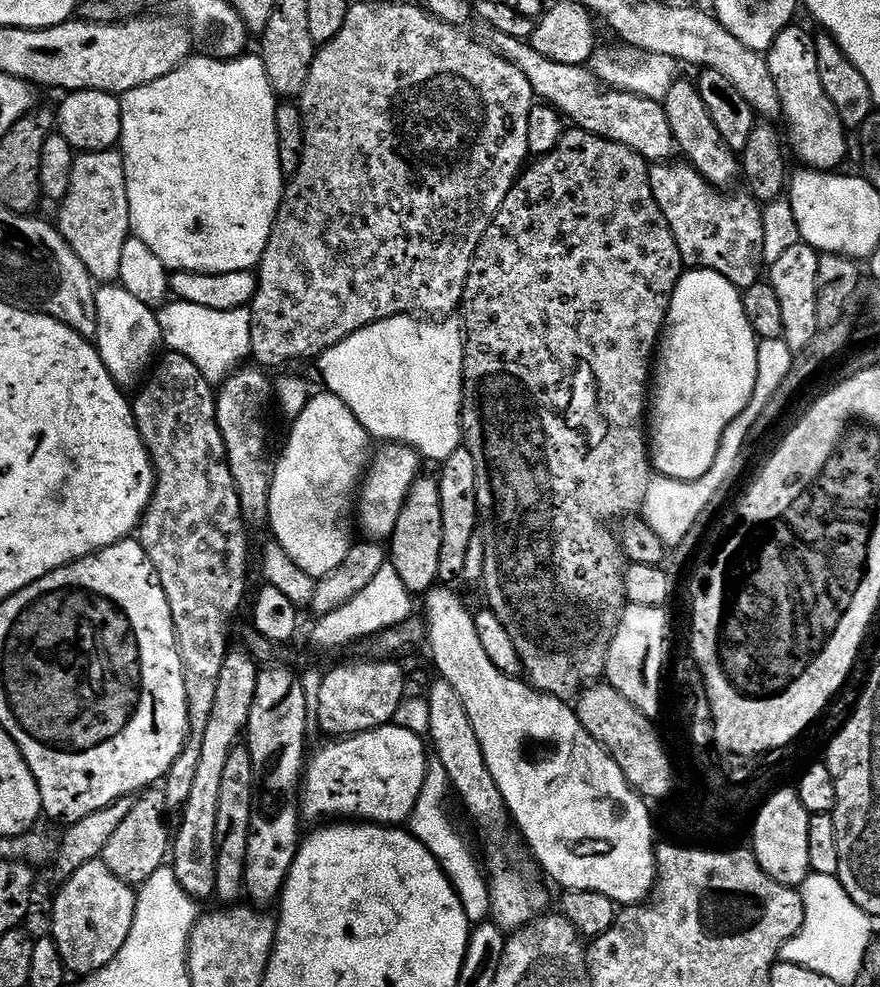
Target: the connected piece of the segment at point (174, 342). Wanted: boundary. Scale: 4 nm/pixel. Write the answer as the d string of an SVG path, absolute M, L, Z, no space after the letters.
M173 299L159 307L157 316L163 345L169 351L182 352L191 358L213 386L222 383L244 358L251 355L249 307L218 309Z

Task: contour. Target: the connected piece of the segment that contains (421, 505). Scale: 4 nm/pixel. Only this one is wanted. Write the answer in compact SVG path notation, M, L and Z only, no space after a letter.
M420 476L414 480L410 495L414 496L413 492L418 490L422 496L428 492L428 500L405 500L388 544L388 562L411 594L424 594L431 590L437 583L436 574L442 564L443 512L438 485L435 477Z

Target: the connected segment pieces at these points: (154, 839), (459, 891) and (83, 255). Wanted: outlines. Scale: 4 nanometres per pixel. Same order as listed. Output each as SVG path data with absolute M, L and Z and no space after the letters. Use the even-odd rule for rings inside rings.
M148 792L141 795L130 810L130 814L124 818L118 830L112 834L106 846L103 848L100 859L112 874L117 874L120 881L139 886L149 880L154 871L162 868L167 861L171 837L162 825L162 812L166 810L163 797Z
M420 801L408 821L408 830L418 838L420 844L433 856L440 868L446 873L448 880L456 890L457 899L463 904L463 910L469 923L483 923L489 919L491 896L488 888L489 881L482 874L471 850L465 840L456 832L451 820L444 816L444 808L438 804L427 804Z
M81 151L72 161L72 170L68 173L63 200L58 231L61 238L70 246L70 250L78 254L81 262L91 261L95 248L104 252L107 248L119 249L126 244L132 232L132 223L124 158L119 151ZM114 236L116 241L112 239Z

